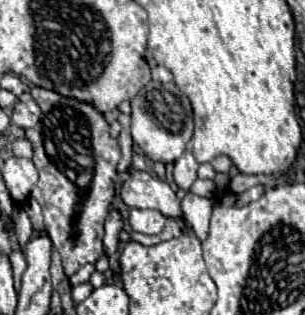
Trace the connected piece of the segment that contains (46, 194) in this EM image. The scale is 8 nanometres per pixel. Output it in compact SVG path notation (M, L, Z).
M31 83L29 87L31 87L31 97L41 107L41 121L37 123L37 127L25 131L29 143L33 145L33 163L39 171L39 181L33 187L31 197L37 199L37 203L41 205L49 239L61 255L65 275L71 277L85 263L97 261L103 255L103 243L101 243L103 223L111 209L111 201L115 197L115 181L117 181L115 167L121 159L121 151L119 151L117 141L109 137L109 125L105 117L99 111L95 111L95 107L91 107L89 103L79 103L75 99L61 97L55 91L47 91Z

